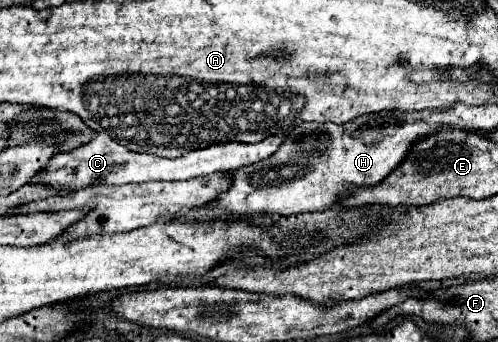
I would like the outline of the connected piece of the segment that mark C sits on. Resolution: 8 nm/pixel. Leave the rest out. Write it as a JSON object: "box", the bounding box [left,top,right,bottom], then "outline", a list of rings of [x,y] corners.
{"box":[34,133,284,191],"outline":[[[102,133],[102,135],[96,135],[94,141],[70,153],[54,155],[46,167],[34,173],[34,179],[54,189],[66,189],[66,191],[70,189],[80,191],[80,189],[96,187],[96,185],[124,185],[124,183],[144,183],[144,181],[186,181],[192,177],[204,177],[204,175],[218,173],[218,171],[230,171],[230,169],[238,169],[242,165],[250,165],[260,159],[266,159],[270,157],[270,153],[278,149],[278,145],[282,143],[282,137],[284,135],[270,135],[260,143],[238,143],[238,141],[214,143],[204,149],[188,151],[186,155],[178,159],[164,159],[164,157],[150,155],[150,153],[128,151],[126,147],[118,145],[112,137]]]}

